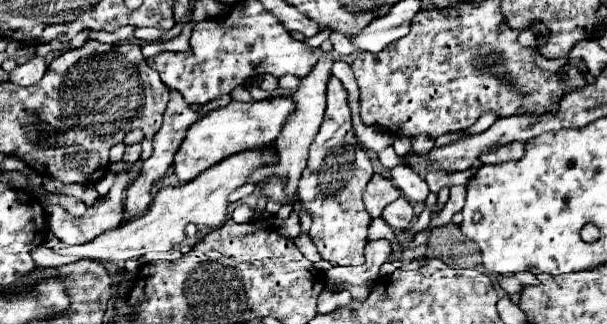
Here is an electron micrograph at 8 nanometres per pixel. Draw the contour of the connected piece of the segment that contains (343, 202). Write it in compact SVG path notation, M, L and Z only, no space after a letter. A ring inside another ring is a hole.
M331 75L327 85L327 111L321 129L309 147L309 161L303 169L297 197L313 223L309 237L319 255L333 265L363 265L363 247L367 243L367 227L371 215L363 207L363 189L373 177L371 161L365 149L357 143L351 129L351 109L343 83Z

